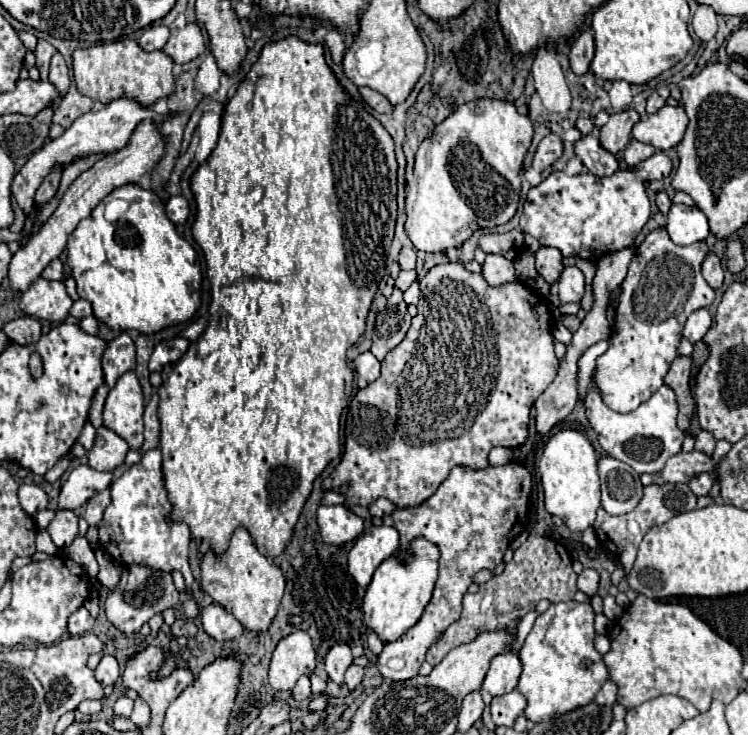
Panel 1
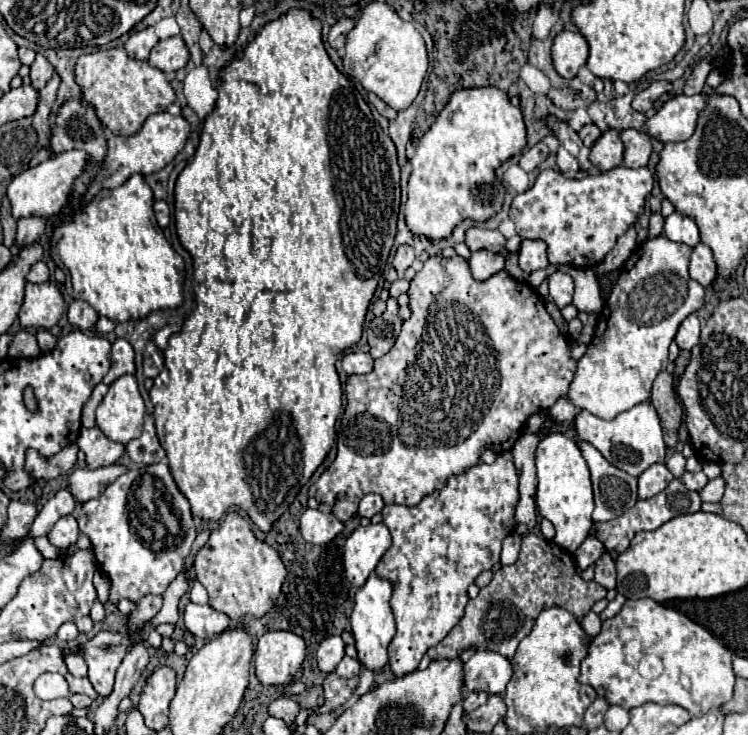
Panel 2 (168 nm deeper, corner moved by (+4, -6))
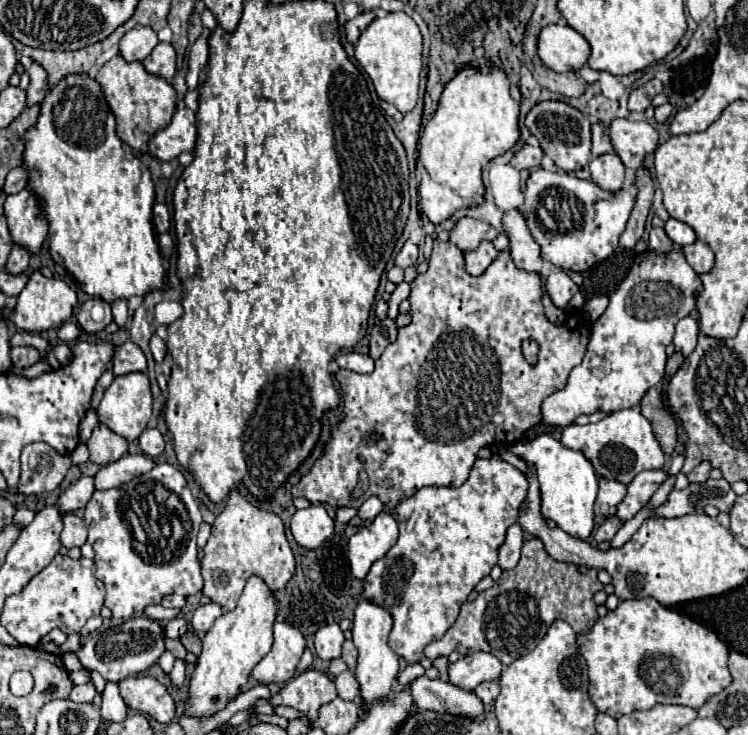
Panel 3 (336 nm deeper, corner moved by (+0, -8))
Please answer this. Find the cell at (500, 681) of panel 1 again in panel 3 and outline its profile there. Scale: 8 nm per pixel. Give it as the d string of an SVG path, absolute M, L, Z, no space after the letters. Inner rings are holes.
M474 652L450 664L448 674L454 686L472 692L482 682L498 682L502 676L502 670L504 670L504 664L496 656L488 652Z

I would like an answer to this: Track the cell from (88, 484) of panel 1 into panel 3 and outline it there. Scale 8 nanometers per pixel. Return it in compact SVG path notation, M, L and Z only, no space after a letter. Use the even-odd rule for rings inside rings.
M126 454L120 460L102 466L96 476L94 476L94 486L96 490L108 490L114 488L118 484L130 482L134 476L142 476L146 472L150 472L150 468L154 468L156 464L152 462L152 458L144 456L144 454Z

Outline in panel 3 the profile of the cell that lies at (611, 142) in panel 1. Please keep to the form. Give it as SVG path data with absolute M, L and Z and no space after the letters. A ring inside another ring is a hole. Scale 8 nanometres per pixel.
M616 152L602 154L590 162L592 182L596 182L602 190L616 192L624 186L624 164Z

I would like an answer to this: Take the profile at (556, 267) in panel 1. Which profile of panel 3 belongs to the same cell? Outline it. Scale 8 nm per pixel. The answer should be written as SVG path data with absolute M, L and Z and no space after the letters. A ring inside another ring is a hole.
M508 210L502 222L510 238L510 256L514 264L526 272L540 272L544 264L540 256L540 244L530 234L522 214L518 210Z

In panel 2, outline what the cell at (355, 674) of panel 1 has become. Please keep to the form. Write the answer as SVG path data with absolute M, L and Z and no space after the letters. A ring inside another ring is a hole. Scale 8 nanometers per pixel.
M344 656L342 662L336 666L336 674L342 676L342 678L352 678L352 676L358 676L360 674L360 662L356 658L350 658L350 656Z

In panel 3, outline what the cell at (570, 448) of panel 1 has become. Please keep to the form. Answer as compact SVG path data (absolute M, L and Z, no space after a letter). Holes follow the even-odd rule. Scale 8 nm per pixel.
M542 434L532 442L518 442L510 446L510 450L536 466L540 492L542 492L542 516L546 520L554 520L560 530L578 540L588 540L594 528L592 506L598 494L596 472L582 452L574 452L566 448L560 440L550 434Z

